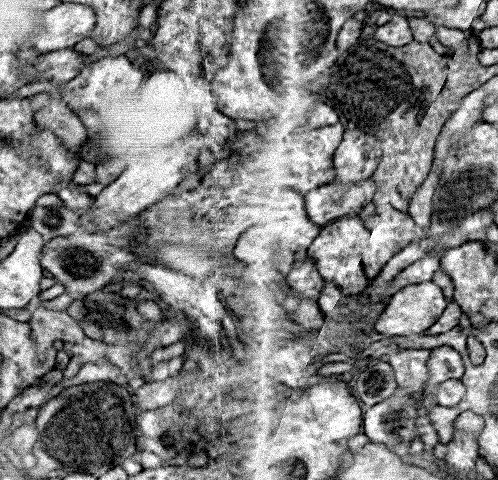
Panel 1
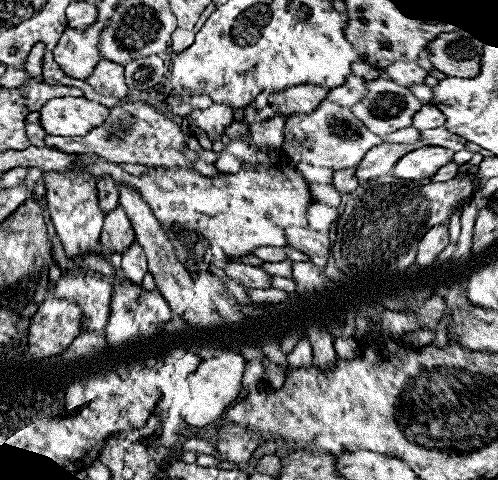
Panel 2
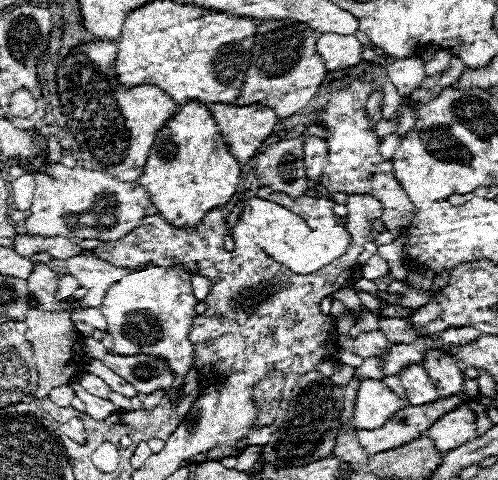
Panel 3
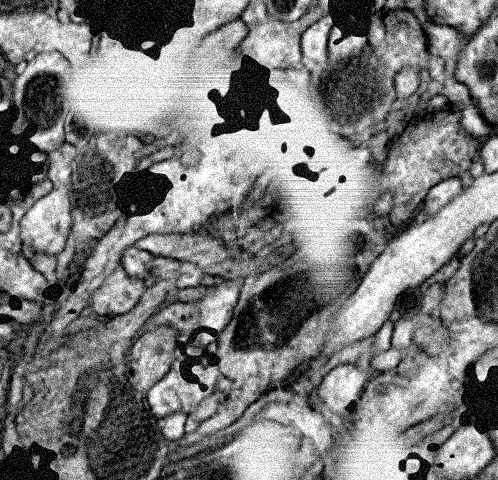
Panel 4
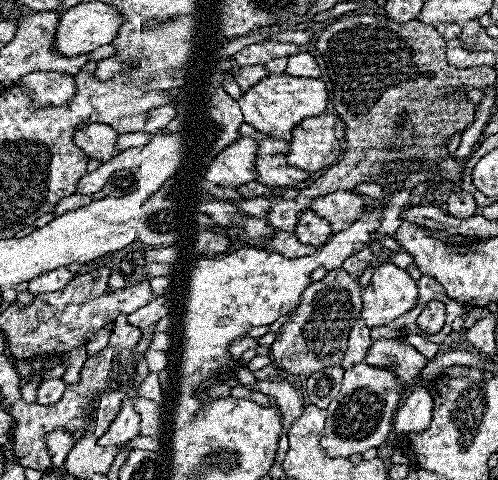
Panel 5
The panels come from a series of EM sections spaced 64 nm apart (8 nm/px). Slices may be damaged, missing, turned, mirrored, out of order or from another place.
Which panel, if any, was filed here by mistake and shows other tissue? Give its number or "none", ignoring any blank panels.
3

